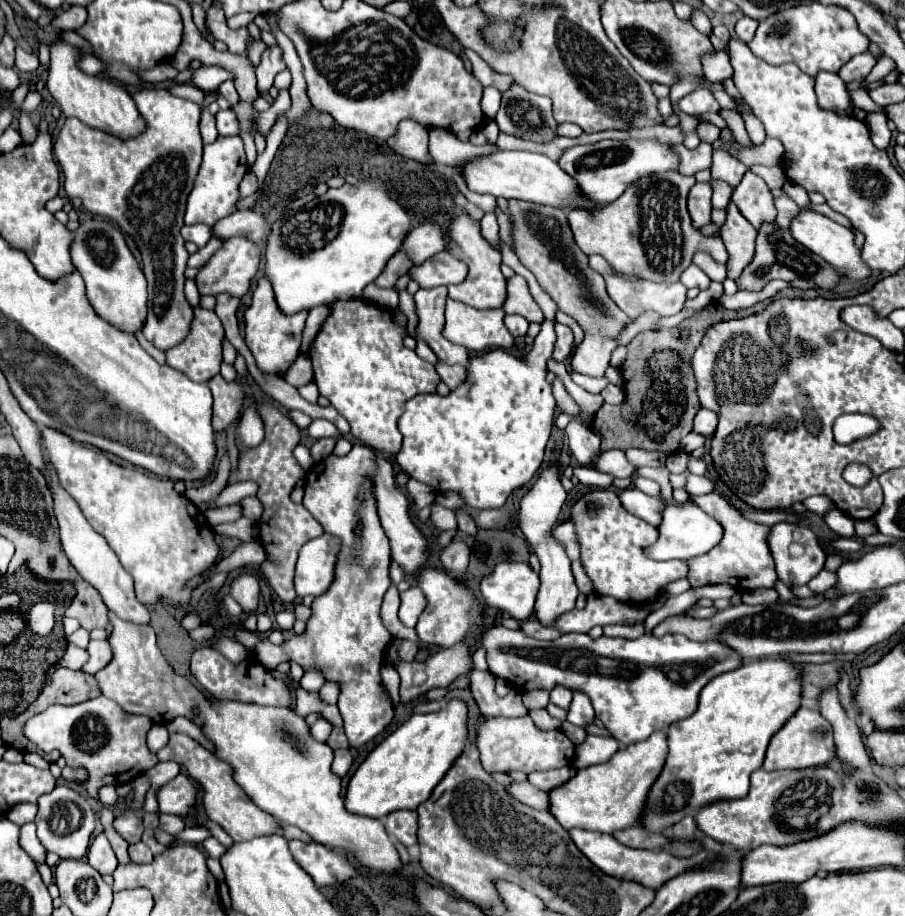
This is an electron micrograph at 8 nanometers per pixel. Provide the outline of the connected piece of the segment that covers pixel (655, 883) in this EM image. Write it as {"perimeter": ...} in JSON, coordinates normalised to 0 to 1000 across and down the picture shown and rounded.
{"perimeter":[[[631,905],[629,907],[633,920],[640,925],[640,929],[655,942],[660,944],[666,953],[671,955],[680,955],[686,960],[697,960],[704,964],[710,964],[713,968],[722,968],[728,971],[733,964],[737,964],[739,960],[744,960],[748,953],[755,953],[768,944],[775,944],[777,940],[781,940],[781,929],[770,931],[770,936],[744,936],[737,929],[719,929],[719,927],[697,927],[686,922],[680,914],[669,912],[669,909],[660,909],[660,907],[646,907],[646,905]]]}

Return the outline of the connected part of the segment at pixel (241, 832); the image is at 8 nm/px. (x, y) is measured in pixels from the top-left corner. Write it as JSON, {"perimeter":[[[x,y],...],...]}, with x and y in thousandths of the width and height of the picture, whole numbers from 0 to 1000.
{"perimeter":[[[191,800],[187,811],[178,820],[173,820],[173,826],[176,826],[176,831],[196,831],[198,835],[202,835],[207,846],[224,859],[224,881],[227,881],[231,894],[242,898],[255,912],[255,916],[260,920],[275,918],[275,916],[288,914],[288,912],[302,912],[310,905],[310,898],[302,890],[286,883],[277,874],[277,870],[257,853],[257,837],[253,837],[253,833],[240,829],[235,822],[231,822],[227,816],[222,816],[209,802]]]}

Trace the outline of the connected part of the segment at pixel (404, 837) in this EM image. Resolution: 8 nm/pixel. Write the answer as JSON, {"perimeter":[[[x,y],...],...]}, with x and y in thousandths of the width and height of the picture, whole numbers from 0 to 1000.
{"perimeter":[[[441,883],[428,890],[425,896],[428,909],[436,916],[441,916],[448,925],[454,925],[461,920],[461,888]]]}

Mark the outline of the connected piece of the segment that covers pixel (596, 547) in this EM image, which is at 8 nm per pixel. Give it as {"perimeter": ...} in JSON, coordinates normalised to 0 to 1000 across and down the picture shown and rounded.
{"perimeter":[[[657,534],[644,540],[631,553],[629,567],[635,573],[635,584],[642,595],[644,621],[662,650],[673,650],[688,658],[715,658],[735,639],[757,632],[761,626],[759,612],[722,612],[715,608],[713,599],[726,591],[726,575],[695,562],[675,534]]]}

